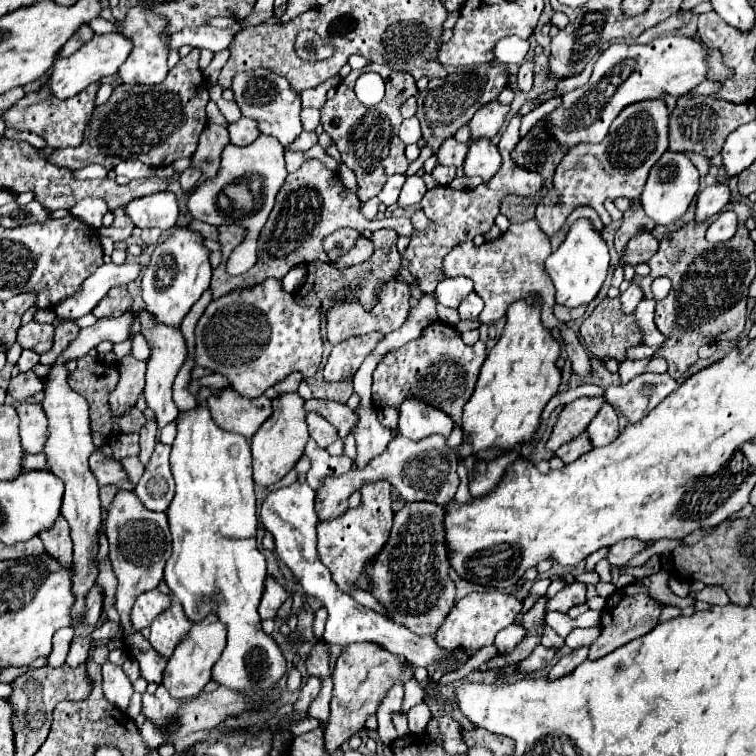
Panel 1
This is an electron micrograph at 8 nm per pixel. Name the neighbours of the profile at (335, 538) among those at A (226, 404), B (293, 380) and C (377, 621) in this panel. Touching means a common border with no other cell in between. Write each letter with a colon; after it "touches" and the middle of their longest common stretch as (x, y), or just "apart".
A: apart
B: apart
C: touches (324, 564)

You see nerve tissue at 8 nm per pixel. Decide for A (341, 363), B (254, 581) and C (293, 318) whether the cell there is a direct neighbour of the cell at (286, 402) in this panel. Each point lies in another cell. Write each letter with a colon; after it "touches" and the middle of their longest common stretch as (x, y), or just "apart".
A: apart
B: touches (251, 462)
C: touches (301, 396)

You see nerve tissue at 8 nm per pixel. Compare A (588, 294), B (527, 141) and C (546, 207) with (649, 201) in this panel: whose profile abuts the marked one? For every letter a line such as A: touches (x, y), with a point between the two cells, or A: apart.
A: apart
B: apart
C: touches (648, 174)

